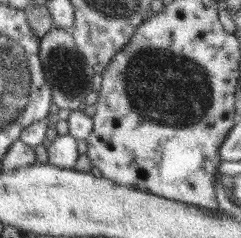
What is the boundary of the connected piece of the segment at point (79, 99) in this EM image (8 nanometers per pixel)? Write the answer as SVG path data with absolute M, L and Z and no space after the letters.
M52 27L43 37L40 37L39 57L44 69L45 81L52 91L52 103L60 109L78 110L85 97L93 91L91 82L96 73L79 51L71 31Z

